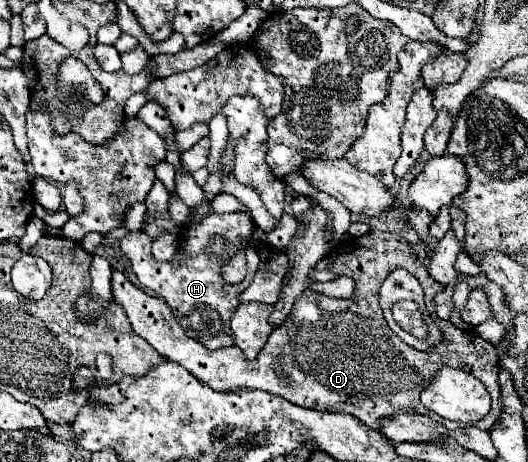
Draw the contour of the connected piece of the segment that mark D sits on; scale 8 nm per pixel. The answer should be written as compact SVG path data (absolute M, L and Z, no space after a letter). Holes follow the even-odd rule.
M370 231L368 235L360 237L360 239L342 239L314 269L310 275L314 281L334 281L338 277L350 277L356 283L354 295L350 299L336 299L336 297L326 297L322 293L316 293L312 289L306 289L294 303L292 313L288 315L288 319L284 321L284 325L280 325L278 329L274 329L266 341L266 345L262 347L262 351L258 353L258 357L254 361L246 361L242 355L240 347L228 347L228 349L220 349L220 351L208 351L206 347L202 347L202 343L190 339L186 335L186 331L182 331L182 325L174 319L170 307L166 305L164 299L160 297L150 297L148 293L144 293L142 289L134 287L124 273L114 271L112 273L112 293L114 299L124 307L132 329L136 331L136 335L140 335L142 339L146 339L162 357L182 365L186 371L190 371L194 377L202 379L206 385L210 385L214 391L242 391L242 389L260 389L272 395L280 395L282 399L306 407L306 409L314 409L314 411L328 411L328 413L346 413L346 415L354 415L360 421L364 421L368 427L374 427L374 431L382 431L380 429L380 419L388 419L398 415L400 411L416 411L420 415L428 415L434 421L440 421L444 425L444 419L438 417L436 413L428 411L422 403L420 403L420 393L424 391L426 383L430 383L430 379L434 379L434 375L438 373L438 367L450 365L450 367L458 367L458 369L466 369L466 373L474 375L476 379L480 379L484 383L484 387L488 389L488 393L492 397L498 397L500 393L500 383L498 383L498 373L500 373L500 359L494 351L494 345L484 341L478 335L472 335L470 331L460 331L458 327L454 327L449 320L441 320L434 311L434 295L444 291L444 287L440 283L436 283L426 267L414 259L414 253L410 249L410 245L396 233L382 233L382 231ZM394 269L406 269L410 271L422 285L425 293L425 304L430 307L427 310L431 319L436 325L441 326L441 331L447 341L442 342L440 347L434 347L428 353L416 351L412 347L408 347L406 343L402 343L398 339L398 335L392 335L392 331L388 329L380 303L378 303L378 291L386 279L386 275L390 275L390 271Z

